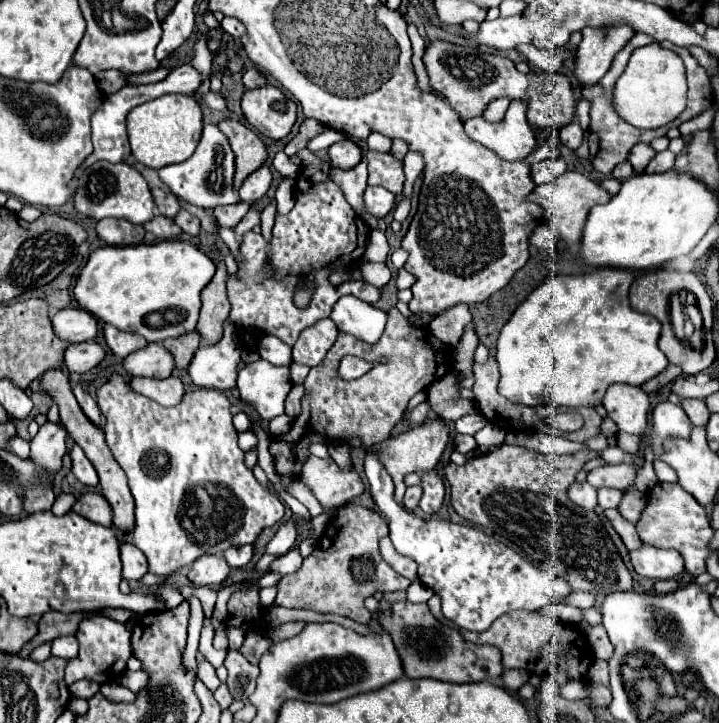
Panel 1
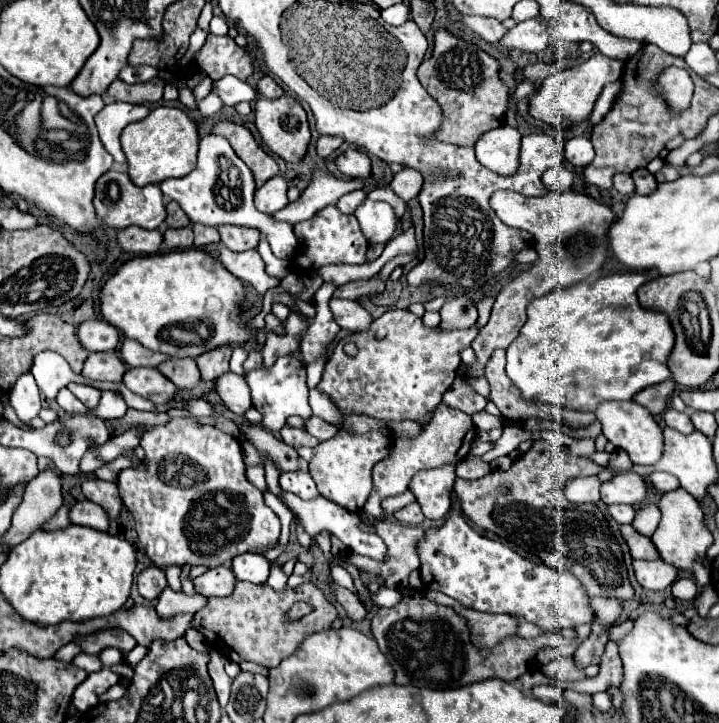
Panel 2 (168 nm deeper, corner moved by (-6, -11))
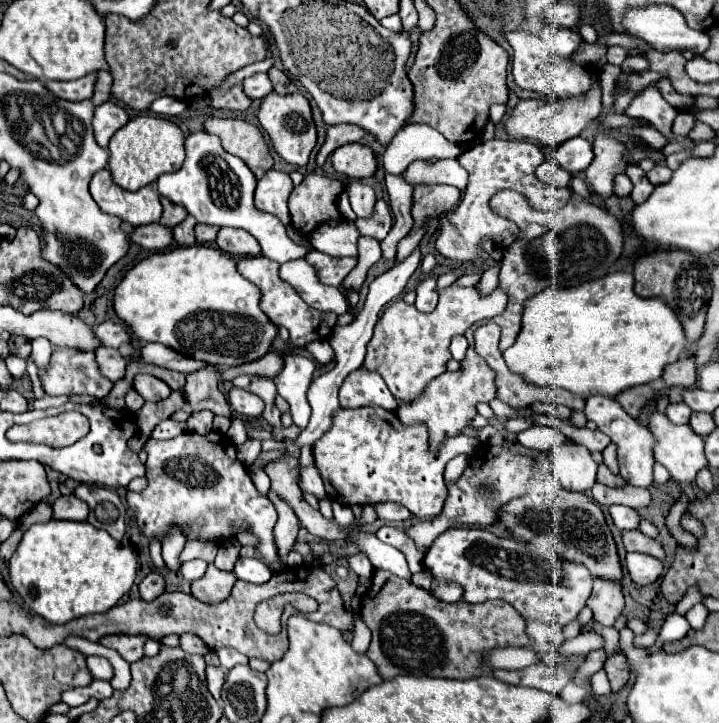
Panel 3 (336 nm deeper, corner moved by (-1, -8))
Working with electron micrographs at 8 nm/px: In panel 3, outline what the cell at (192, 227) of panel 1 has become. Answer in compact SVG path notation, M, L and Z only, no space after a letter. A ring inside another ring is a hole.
M198 224L198 226L196 226L196 240L198 240L198 244L214 242L214 240L216 240L218 230L220 230L220 228L210 226L210 224Z

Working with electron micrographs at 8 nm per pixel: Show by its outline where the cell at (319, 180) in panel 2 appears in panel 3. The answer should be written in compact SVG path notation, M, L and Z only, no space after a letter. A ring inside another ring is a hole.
M408 124L386 146L384 168L386 174L402 174L412 160L428 158L456 158L464 146L448 142L438 130L428 124Z

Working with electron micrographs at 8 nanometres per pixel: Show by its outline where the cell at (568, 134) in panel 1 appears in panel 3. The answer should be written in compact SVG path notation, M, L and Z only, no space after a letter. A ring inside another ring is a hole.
M572 138L568 142L564 142L558 150L556 150L556 160L558 164L568 170L570 174L578 174L584 172L590 162L592 162L594 154L592 154L592 144L584 138Z

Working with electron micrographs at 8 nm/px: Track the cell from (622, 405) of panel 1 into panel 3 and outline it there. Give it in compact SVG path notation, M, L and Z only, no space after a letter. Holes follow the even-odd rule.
M594 394L586 400L584 406L584 414L588 420L596 422L598 430L608 434L610 440L618 446L618 462L620 462L620 476L638 488L648 488L654 480L652 480L652 466L654 466L654 454L652 454L652 446L654 446L654 436L652 432L642 426L638 420L630 418L616 400Z

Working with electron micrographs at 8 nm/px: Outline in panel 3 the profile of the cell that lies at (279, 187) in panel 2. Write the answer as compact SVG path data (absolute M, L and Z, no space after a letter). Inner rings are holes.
M268 170L256 186L254 202L260 210L270 212L278 216L284 224L290 224L290 212L288 212L288 196L292 192L294 184L286 172Z

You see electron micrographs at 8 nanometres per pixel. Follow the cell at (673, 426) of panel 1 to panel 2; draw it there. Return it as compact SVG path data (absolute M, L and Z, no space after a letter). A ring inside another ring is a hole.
M667 409L663 413L663 421L665 421L667 427L671 427L671 429L675 429L679 433L685 433L685 435L693 433L693 429L695 429L693 423L691 423L691 419L689 419L689 415L687 413L679 413L675 409Z

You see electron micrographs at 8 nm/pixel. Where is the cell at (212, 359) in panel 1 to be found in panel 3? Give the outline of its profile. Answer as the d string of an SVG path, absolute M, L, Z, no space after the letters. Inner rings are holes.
M238 388L230 390L230 406L236 414L244 418L254 418L254 420L260 418L264 410L264 402L256 394L250 394L248 390L238 390Z

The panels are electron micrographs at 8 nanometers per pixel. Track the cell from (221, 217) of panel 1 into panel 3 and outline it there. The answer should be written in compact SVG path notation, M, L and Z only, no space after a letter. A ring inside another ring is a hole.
M220 228L216 244L222 252L228 252L232 256L258 256L260 254L260 244L256 244L256 238L238 228Z

